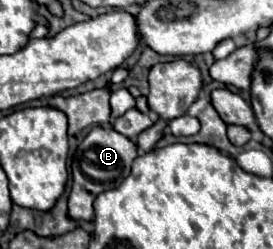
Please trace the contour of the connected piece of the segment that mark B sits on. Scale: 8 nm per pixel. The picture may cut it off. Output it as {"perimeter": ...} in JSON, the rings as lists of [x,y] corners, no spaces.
{"perimeter":[[[94,127],[86,135],[86,139],[78,145],[74,161],[72,161],[72,191],[70,191],[70,197],[68,197],[70,217],[76,219],[76,221],[80,221],[80,219],[82,221],[92,221],[94,219],[92,201],[102,191],[116,189],[130,175],[132,161],[136,159],[136,155],[138,155],[136,143],[130,141],[128,137],[116,133],[112,127],[108,127],[108,129]]]}

